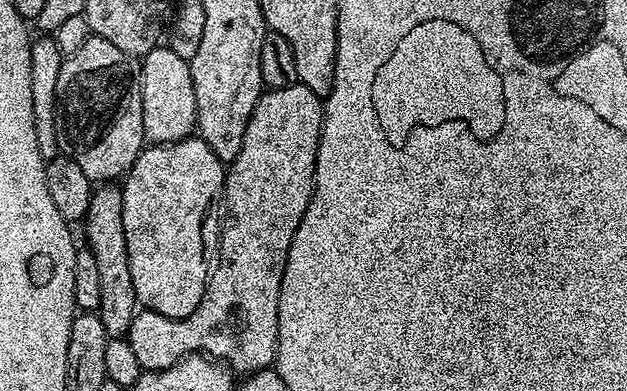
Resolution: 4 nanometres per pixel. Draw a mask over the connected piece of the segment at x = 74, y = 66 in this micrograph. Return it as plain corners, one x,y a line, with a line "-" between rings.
92,34
78,53
65,58
56,90
56,146
59,154
78,161
93,184
104,185
127,175
146,146
133,56

